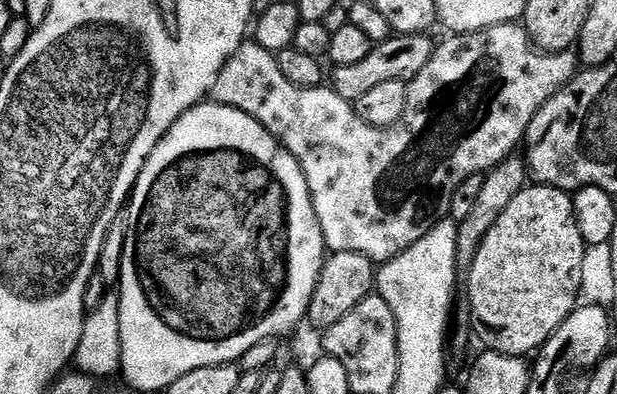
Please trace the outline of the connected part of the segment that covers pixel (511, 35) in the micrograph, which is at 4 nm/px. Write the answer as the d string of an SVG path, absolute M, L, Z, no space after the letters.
M520 21L495 24L491 28L483 28L470 34L453 34L442 46L440 43L434 49L427 68L423 68L423 72L416 74L408 83L407 108L404 116L389 130L380 130L374 126L369 126L367 120L359 120L353 105L344 102L333 89L326 88L324 85L315 88L299 88L299 84L291 84L291 80L287 80L287 76L283 76L283 72L277 63L277 54L274 51L263 48L256 40L246 40L227 60L225 69L219 72L211 91L211 98L218 106L242 110L245 114L250 114L251 117L256 118L265 131L272 134L285 149L289 150L291 156L297 158L298 164L301 165L305 173L309 191L313 193L315 216L319 220L319 226L323 228L326 251L334 254L359 252L370 258L374 264L387 264L395 256L399 256L404 250L411 248L411 244L423 240L423 236L427 236L427 232L436 228L437 223L448 215L451 200L455 196L455 188L459 188L459 184L463 184L463 180L467 180L473 174L485 174L492 170L493 167L498 166L499 163L510 157L516 151L513 150L516 146L518 149L522 145L525 130L531 124L533 117L539 112L539 108L543 104L547 104L547 100L552 94L556 94L568 82L573 81L578 70L579 58L576 53L571 58L561 58L557 52L537 49Z

